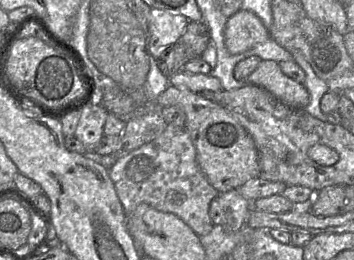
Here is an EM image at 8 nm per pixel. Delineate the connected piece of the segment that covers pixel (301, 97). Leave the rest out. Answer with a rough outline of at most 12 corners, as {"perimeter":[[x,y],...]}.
{"perimeter":[[262,60],[247,83],[266,89],[292,108],[310,101],[305,85],[279,63]]}

